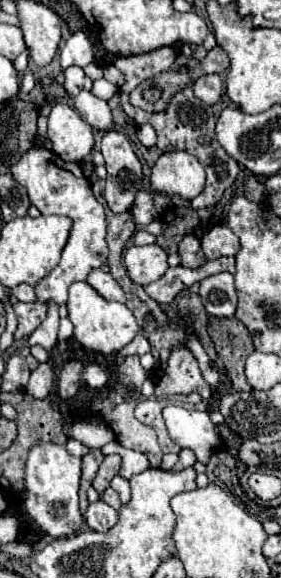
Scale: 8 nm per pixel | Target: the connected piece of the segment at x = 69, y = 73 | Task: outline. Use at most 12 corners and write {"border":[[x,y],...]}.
{"border":[[80,66],[64,70],[64,88],[70,96],[90,90],[92,80]]}

